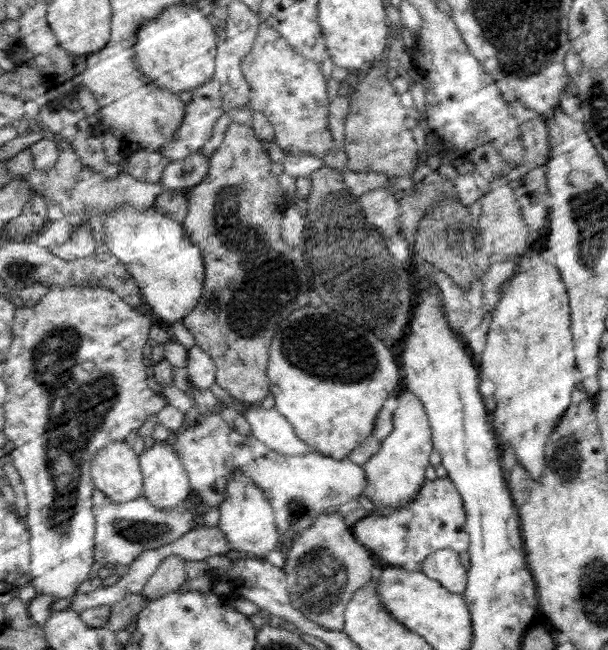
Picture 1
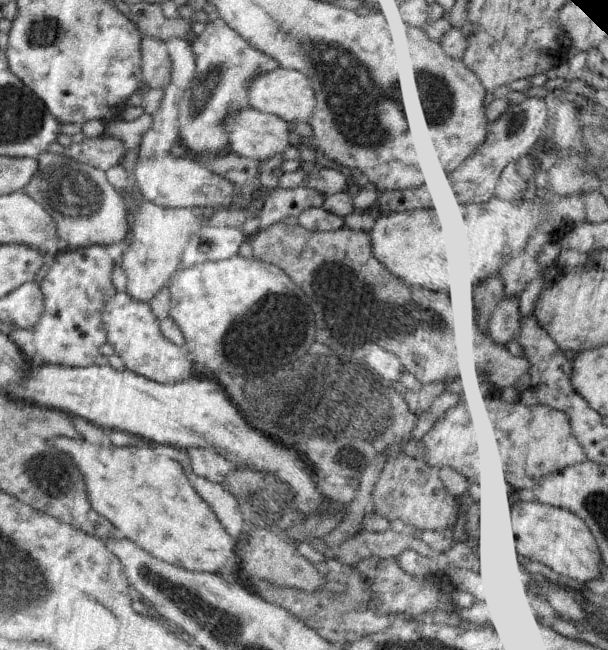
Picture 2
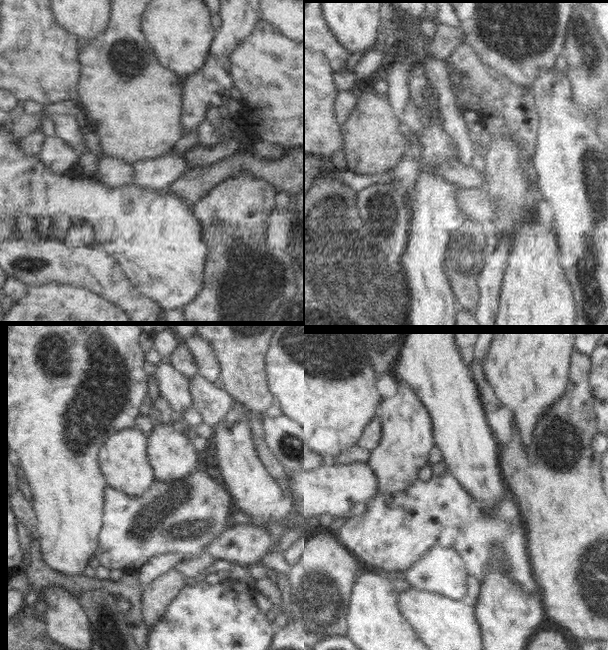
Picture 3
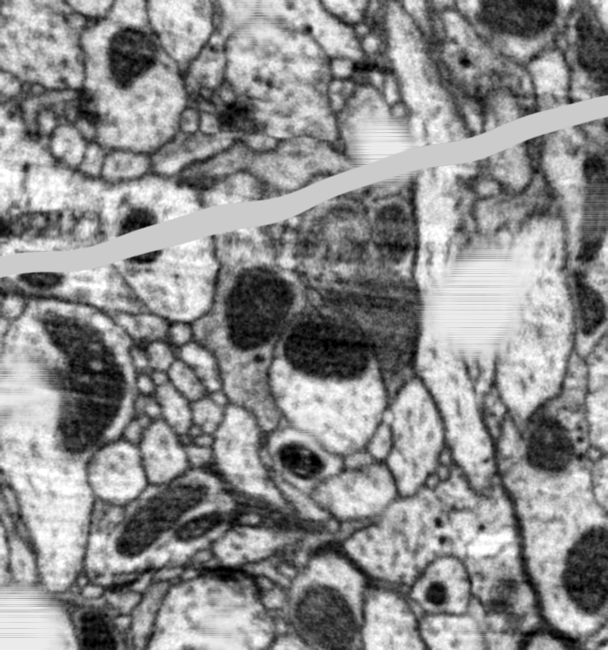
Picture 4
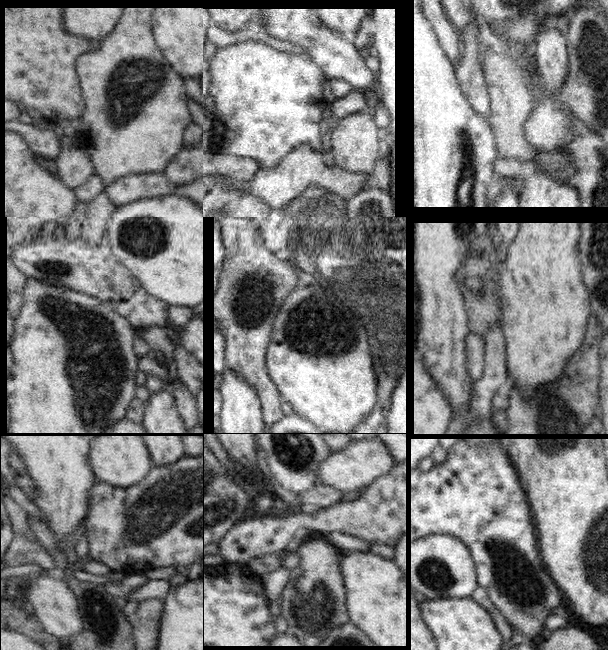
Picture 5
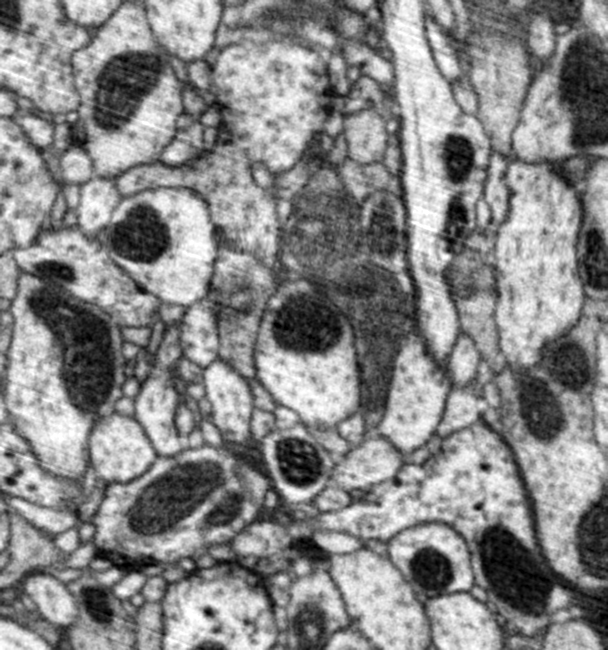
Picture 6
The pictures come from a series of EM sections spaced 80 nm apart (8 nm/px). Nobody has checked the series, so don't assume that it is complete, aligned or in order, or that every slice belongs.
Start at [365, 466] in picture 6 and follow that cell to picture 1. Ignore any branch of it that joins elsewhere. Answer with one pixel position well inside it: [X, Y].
[301, 488]

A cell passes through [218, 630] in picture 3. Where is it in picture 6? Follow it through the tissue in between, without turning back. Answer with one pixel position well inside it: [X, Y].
[219, 625]

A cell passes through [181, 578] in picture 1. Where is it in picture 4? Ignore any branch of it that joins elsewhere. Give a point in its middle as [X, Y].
[144, 615]

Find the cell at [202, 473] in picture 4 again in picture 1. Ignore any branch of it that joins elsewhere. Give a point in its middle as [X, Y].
[125, 530]

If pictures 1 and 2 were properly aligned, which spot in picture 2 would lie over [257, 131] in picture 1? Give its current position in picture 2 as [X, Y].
[497, 393]

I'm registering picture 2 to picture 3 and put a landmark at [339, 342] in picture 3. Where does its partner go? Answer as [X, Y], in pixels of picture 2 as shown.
[268, 351]

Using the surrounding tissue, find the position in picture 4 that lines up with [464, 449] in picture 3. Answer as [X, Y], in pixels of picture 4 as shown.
[468, 458]

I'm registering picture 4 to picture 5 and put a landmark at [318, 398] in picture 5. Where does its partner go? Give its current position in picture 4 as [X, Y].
[322, 411]

